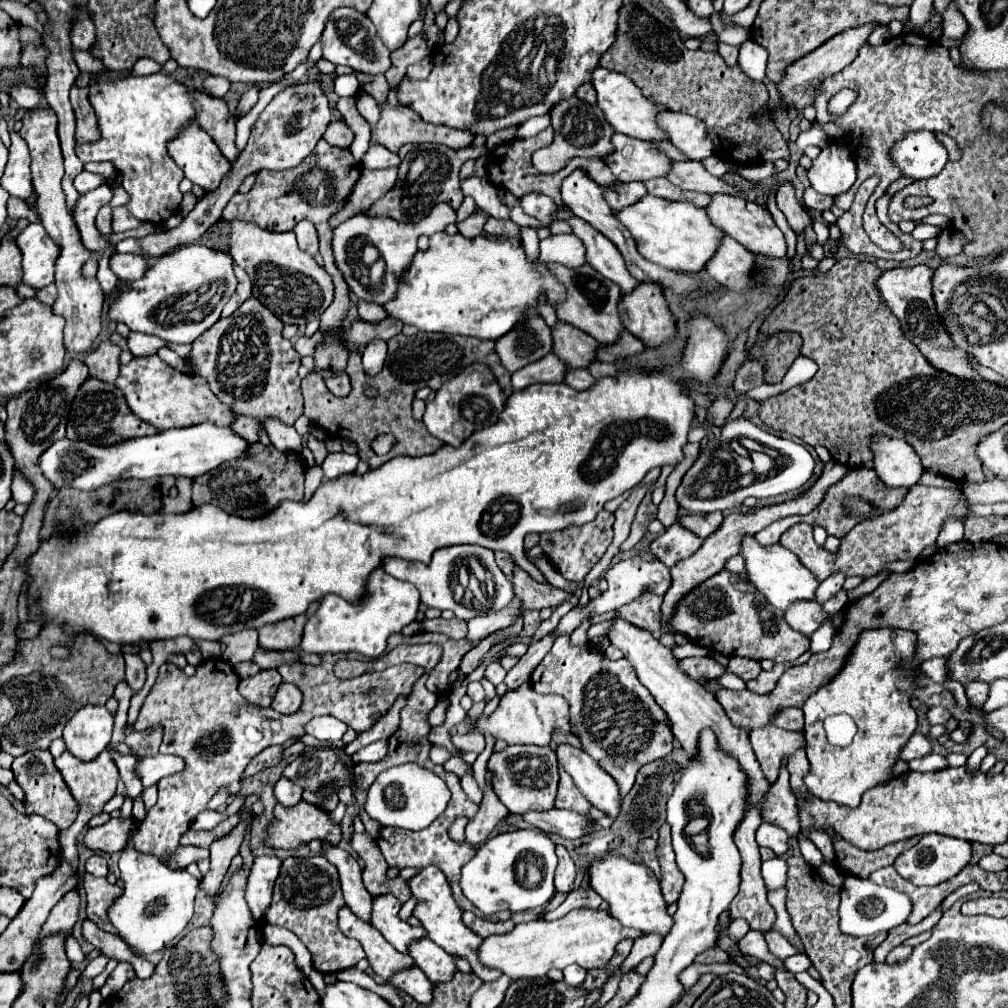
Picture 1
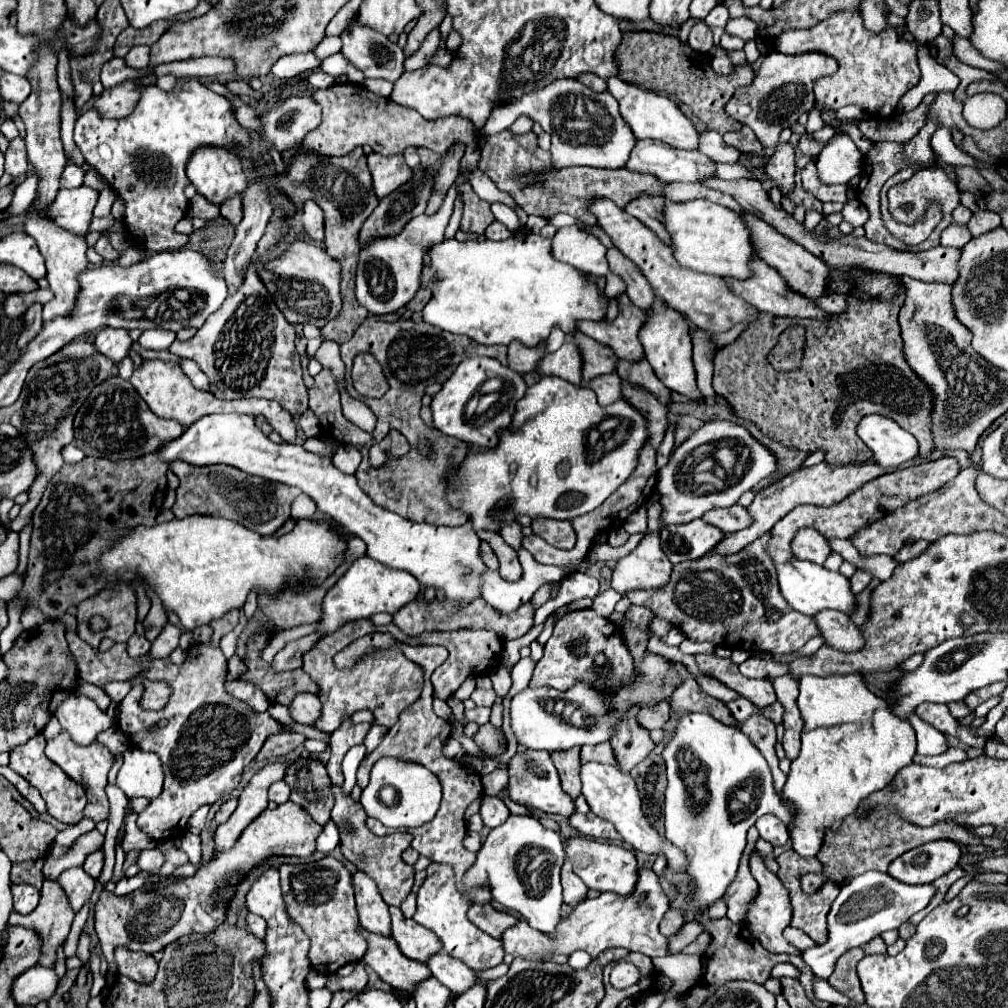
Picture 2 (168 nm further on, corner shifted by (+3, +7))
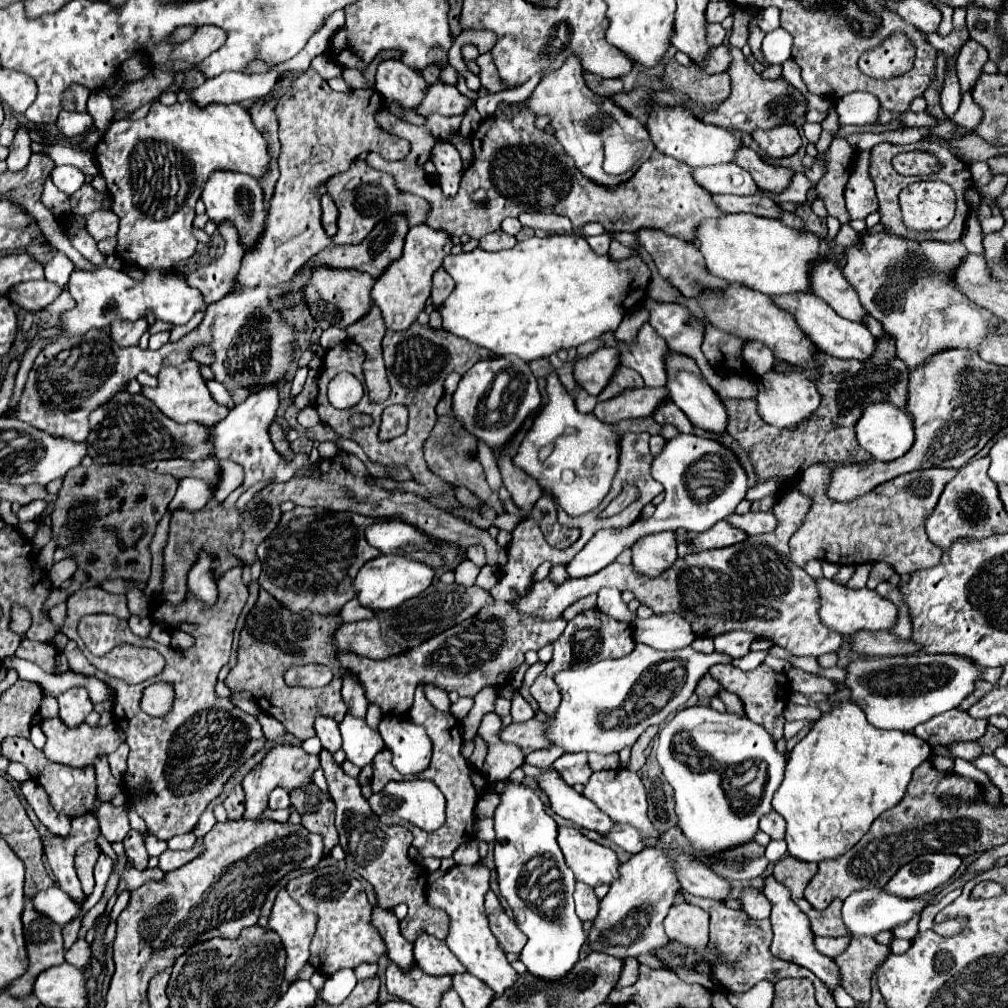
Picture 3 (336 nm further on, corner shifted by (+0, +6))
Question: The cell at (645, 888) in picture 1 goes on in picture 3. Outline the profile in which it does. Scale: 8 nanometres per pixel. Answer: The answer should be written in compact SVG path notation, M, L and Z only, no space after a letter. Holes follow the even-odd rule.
M559 827L557 843L577 881L597 887L611 883L619 875L615 851L587 839L575 827Z

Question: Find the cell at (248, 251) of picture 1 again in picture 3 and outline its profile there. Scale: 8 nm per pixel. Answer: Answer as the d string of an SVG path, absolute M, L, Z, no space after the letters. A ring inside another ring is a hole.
M319 267L317 271L311 273L309 287L305 289L309 311L321 329L329 329L333 325L345 329L349 325L357 323L357 319L363 319L365 311L369 311L369 307L373 305L373 299L371 299L373 283L375 283L375 279L361 271Z

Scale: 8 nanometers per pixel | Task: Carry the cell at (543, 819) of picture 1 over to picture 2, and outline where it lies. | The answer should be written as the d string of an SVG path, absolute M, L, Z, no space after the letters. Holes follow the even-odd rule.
M574 812L570 818L568 818L570 826L582 834L582 836L592 836L592 838L604 838L604 840L616 840L620 838L620 834L614 830L614 826L598 816L594 816L592 812L590 814L580 814L580 812Z

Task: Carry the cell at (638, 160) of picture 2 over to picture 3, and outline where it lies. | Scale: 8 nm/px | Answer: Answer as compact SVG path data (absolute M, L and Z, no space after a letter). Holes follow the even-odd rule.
M737 163L711 165L711 167L695 167L693 175L697 183L709 193L731 193L731 195L757 195L759 187L753 183L749 171L739 167Z

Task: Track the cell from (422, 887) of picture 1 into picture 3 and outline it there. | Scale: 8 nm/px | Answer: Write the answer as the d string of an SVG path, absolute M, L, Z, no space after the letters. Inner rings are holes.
M479 863L471 867L455 865L443 877L439 877L429 885L427 901L429 905L443 909L451 917L449 935L445 939L449 949L457 955L457 959L467 967L471 975L475 975L477 979L487 983L497 995L501 995L505 993L505 989L513 987L513 983L517 983L519 975L507 961L503 949L499 947L495 935L489 929L487 913L483 907L483 897L487 891L489 891L489 869L485 865Z

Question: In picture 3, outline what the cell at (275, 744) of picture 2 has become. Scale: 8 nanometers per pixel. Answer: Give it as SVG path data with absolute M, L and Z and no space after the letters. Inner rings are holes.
M261 713L257 719L261 721L263 733L265 733L265 737L267 737L269 741L275 741L277 737L281 737L281 735L285 733L285 727L283 727L275 717L271 717L271 715L267 715L267 713Z

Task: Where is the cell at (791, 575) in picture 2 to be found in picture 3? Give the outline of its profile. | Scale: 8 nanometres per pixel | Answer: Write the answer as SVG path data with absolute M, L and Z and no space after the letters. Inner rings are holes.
M821 579L817 581L819 591L821 591L821 609L819 617L821 623L827 627L835 629L841 635L853 635L857 631L889 631L897 625L899 619L899 609L893 605L889 599L877 595L877 591L871 589L847 589L845 585L833 583L831 579Z

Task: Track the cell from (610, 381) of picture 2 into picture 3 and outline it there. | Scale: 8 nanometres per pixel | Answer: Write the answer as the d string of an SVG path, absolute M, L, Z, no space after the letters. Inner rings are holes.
M649 387L627 389L621 395L609 399L605 403L597 403L593 413L597 419L601 419L605 423L617 423L627 417L649 417L669 397L671 395L665 387L661 387L661 389L659 387L657 389L649 389Z

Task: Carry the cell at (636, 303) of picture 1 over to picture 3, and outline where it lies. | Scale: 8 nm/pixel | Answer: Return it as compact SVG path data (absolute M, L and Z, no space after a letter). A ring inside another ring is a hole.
M669 353L667 365L669 365L667 367L667 377L669 377L667 389L671 391L673 403L677 403L677 407L681 407L681 411L685 411L685 415L689 417L689 421L695 427L699 427L703 431L709 431L713 435L723 435L725 429L727 429L727 423L729 423L729 415L725 411L723 401L709 387L709 383L705 383L697 363L691 357L685 357L685 355L679 355L679 353Z

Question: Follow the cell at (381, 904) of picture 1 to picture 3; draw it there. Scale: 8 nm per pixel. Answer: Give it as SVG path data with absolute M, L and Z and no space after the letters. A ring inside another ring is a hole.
M421 933L415 941L415 961L421 971L427 975L439 977L439 975L457 975L465 973L467 969L461 965L461 961L451 953L445 941L439 941L427 933Z

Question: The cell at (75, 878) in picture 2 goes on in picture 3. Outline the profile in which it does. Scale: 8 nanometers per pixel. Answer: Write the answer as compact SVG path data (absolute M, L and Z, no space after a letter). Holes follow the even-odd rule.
M85 843L79 851L77 851L77 857L75 857L75 867L77 867L77 875L79 875L79 881L83 885L83 893L85 895L91 895L93 891L93 867L95 867L95 861L99 857L101 849L97 843Z

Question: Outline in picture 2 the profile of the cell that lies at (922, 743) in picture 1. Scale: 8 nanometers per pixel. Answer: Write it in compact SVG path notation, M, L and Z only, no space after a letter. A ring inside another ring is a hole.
M910 714L910 724L912 728L916 730L916 738L918 738L918 746L916 746L916 752L922 754L922 756L928 756L928 754L940 754L944 752L948 746L946 746L946 738L942 732L934 730L934 726L930 726L928 722L922 722L918 718L918 714Z

